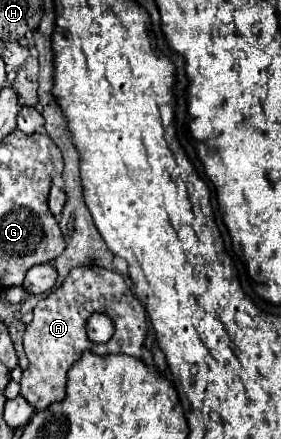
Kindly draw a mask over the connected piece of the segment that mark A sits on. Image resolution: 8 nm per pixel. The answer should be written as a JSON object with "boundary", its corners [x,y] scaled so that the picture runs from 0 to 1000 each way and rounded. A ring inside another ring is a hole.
{"boundary":[[[267,608],[217,654],[146,681],[117,704],[117,731],[82,763],[82,790],[103,818],[103,836],[75,859],[75,900],[132,932],[167,932],[181,918],[231,904],[231,868],[246,836],[288,818],[302,800],[345,809],[452,804],[502,813],[502,786],[523,759],[523,713],[502,686],[473,672],[438,626],[367,608]],[[324,713],[381,713],[409,736],[409,759],[381,781],[331,781],[310,768],[302,736]]]}

